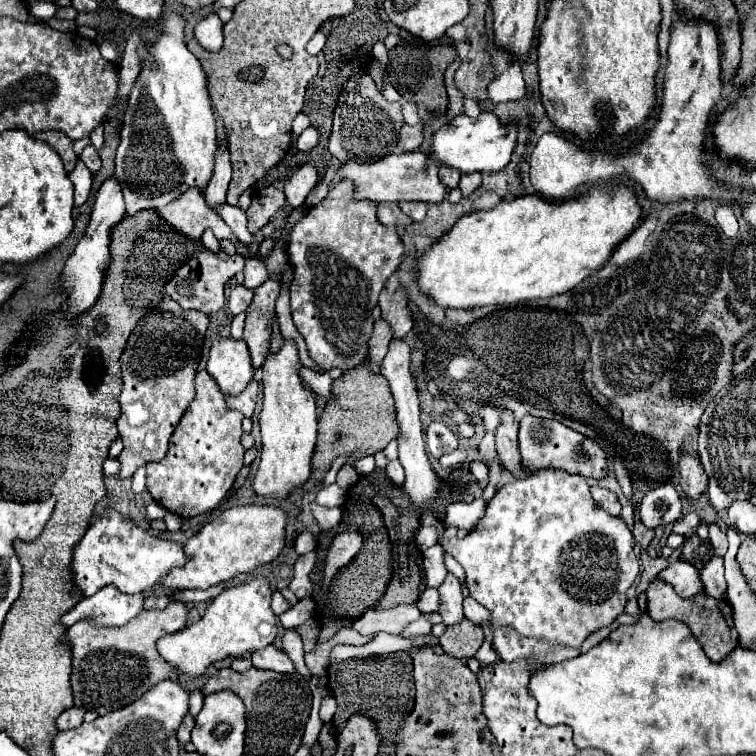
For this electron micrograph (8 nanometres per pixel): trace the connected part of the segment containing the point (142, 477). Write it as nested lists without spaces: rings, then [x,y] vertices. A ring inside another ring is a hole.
[[[138,468],[132,476],[132,492],[140,494],[146,488],[146,468]]]

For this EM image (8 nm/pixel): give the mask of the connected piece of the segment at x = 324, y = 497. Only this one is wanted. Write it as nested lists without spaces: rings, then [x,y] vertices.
[[[330,484],[317,493],[316,503],[324,507],[341,507],[346,498],[346,490],[338,484]]]

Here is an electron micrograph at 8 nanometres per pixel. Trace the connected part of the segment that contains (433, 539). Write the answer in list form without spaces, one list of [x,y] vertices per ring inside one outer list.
[[[421,526],[416,534],[415,543],[419,549],[427,550],[430,546],[437,543],[438,528],[434,526]]]

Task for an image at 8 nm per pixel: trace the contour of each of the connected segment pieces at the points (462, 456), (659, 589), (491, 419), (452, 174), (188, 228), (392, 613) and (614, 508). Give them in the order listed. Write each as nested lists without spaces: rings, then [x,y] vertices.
[[[464,448],[454,450],[452,453],[446,454],[439,459],[439,463],[443,467],[455,467],[458,464],[464,464],[468,460],[468,452]]]
[[[654,580],[648,590],[648,614],[654,620],[666,620],[666,618],[674,618],[680,620],[684,624],[688,624],[688,628],[692,630],[692,634],[698,638],[700,646],[704,648],[706,656],[712,662],[720,662],[724,660],[738,644],[738,636],[736,636],[736,628],[734,628],[734,620],[732,620],[732,608],[726,600],[716,600],[710,598],[708,594],[698,594],[694,598],[680,598],[674,588],[662,580]]]
[[[480,406],[480,414],[482,414],[482,424],[486,430],[494,430],[494,426],[500,424],[500,412],[496,412],[494,408]]]
[[[442,166],[440,168],[440,180],[444,186],[448,186],[450,190],[458,186],[458,180],[460,180],[460,174],[456,170],[450,170],[448,166]]]
[[[186,190],[180,198],[176,198],[176,202],[170,202],[168,206],[156,210],[156,214],[160,218],[164,218],[164,222],[168,222],[176,232],[192,238],[192,240],[200,240],[202,232],[206,228],[210,228],[220,240],[222,238],[230,238],[236,246],[238,246],[238,254],[246,254],[248,246],[244,246],[232,232],[230,228],[222,222],[220,216],[216,216],[204,202],[204,196],[200,196],[196,190]]]
[[[396,606],[392,610],[366,610],[358,620],[354,620],[352,628],[364,636],[372,636],[378,632],[400,634],[410,622],[420,618],[418,606]]]
[[[594,486],[594,488],[592,488],[592,498],[594,498],[594,502],[596,502],[600,508],[604,508],[610,516],[620,516],[620,502],[618,502],[618,498],[616,498],[614,492],[610,492],[610,490],[606,490],[606,488]]]

